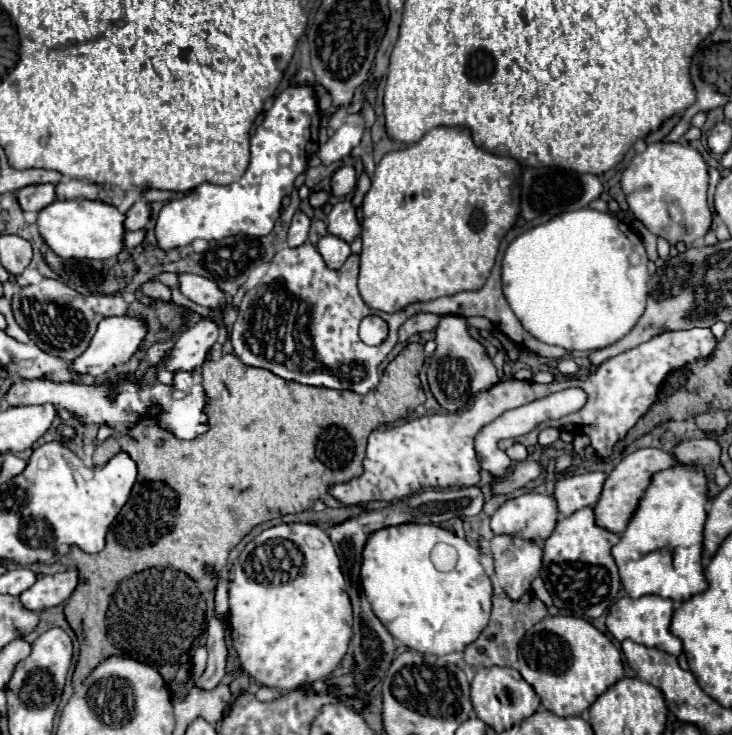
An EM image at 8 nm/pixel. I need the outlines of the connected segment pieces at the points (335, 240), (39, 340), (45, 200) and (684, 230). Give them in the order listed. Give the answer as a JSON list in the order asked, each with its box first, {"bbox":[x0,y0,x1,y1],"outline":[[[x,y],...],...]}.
[{"bbox":[318,234,350,268],"outline":[[[326,234],[320,242],[318,242],[318,252],[322,254],[324,262],[328,268],[340,268],[346,258],[350,256],[350,246],[348,242],[344,242],[342,238],[334,236],[334,234]]]},{"bbox":[12,278,128,362],"outline":[[[44,278],[36,286],[24,286],[12,296],[12,312],[16,322],[28,332],[30,340],[44,352],[60,356],[68,362],[76,360],[92,340],[96,326],[102,318],[126,314],[128,304],[120,294],[116,296],[82,296],[76,290],[68,288],[60,280]]]},{"bbox":[16,184,56,210],"outline":[[[36,184],[36,186],[24,186],[16,192],[18,204],[22,210],[42,210],[44,206],[52,204],[56,200],[56,192],[52,184]]]},{"bbox":[622,142,710,244],"outline":[[[654,142],[648,144],[648,148],[640,154],[636,154],[630,162],[630,166],[622,174],[622,190],[626,194],[626,202],[634,216],[656,236],[666,238],[670,244],[684,242],[692,244],[694,240],[702,238],[710,230],[710,208],[706,202],[706,192],[708,192],[709,173],[706,162],[702,160],[700,152],[692,146],[680,144],[680,142]]]}]

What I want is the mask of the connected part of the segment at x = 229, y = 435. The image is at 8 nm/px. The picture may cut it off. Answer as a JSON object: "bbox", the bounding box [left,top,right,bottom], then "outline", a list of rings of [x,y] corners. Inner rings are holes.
{"bbox":[60,344,426,686],"outline":[[[408,344],[390,362],[390,372],[384,370],[378,390],[360,396],[352,390],[338,392],[288,382],[270,370],[244,366],[244,362],[234,354],[226,354],[220,360],[206,360],[202,364],[202,388],[208,396],[204,412],[210,428],[194,440],[178,440],[172,432],[160,428],[158,414],[162,410],[156,404],[150,406],[146,414],[124,432],[124,436],[118,436],[120,448],[138,464],[138,482],[108,530],[104,550],[88,554],[78,546],[72,546],[70,552],[60,558],[64,566],[80,572],[80,586],[76,586],[64,608],[66,620],[80,642],[72,686],[78,686],[104,658],[112,654],[154,664],[164,680],[172,682],[178,668],[188,662],[188,654],[194,642],[202,636],[210,610],[214,610],[214,588],[218,574],[227,567],[230,550],[256,526],[256,518],[264,518],[264,522],[274,520],[282,516],[282,508],[284,514],[304,512],[320,496],[326,496],[328,486],[360,476],[366,436],[380,424],[406,418],[416,406],[424,404],[426,396],[418,378],[422,364],[422,344]],[[282,428],[284,434],[288,430],[288,436],[284,438]],[[270,448],[276,452],[264,454],[264,450],[270,452]]]}

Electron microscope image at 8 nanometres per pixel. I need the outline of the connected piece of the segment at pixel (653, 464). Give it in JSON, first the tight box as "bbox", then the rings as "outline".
{"bbox":[594,448,676,534],"outline":[[[640,448],[632,454],[628,454],[626,458],[622,458],[620,464],[606,476],[602,494],[600,494],[600,498],[594,506],[596,526],[600,526],[604,530],[610,530],[610,532],[616,532],[616,534],[622,534],[624,528],[628,526],[628,520],[634,514],[640,498],[644,496],[644,490],[648,488],[650,476],[656,470],[664,470],[664,468],[674,466],[674,464],[676,464],[676,460],[668,452],[658,450],[658,448]]]}

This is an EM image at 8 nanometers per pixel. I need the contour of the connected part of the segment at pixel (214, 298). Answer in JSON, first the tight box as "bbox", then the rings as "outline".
{"bbox":[180,274,228,310],"outline":[[[180,274],[180,292],[188,296],[192,302],[212,310],[222,310],[228,302],[226,294],[218,288],[214,280],[194,274]]]}

